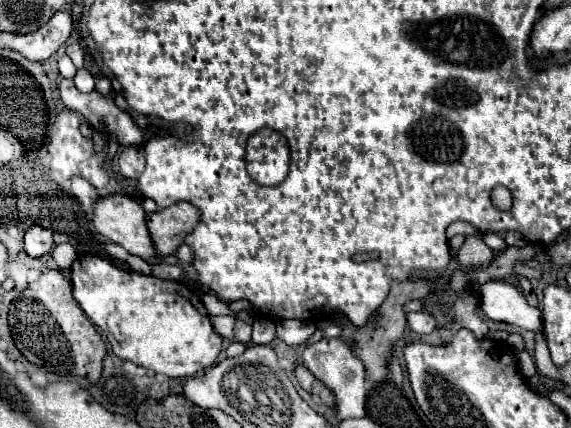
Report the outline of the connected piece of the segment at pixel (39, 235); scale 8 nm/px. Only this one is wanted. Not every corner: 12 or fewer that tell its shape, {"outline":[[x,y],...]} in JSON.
{"outline":[[32,226],[24,236],[30,256],[44,256],[52,250],[52,230]]}

